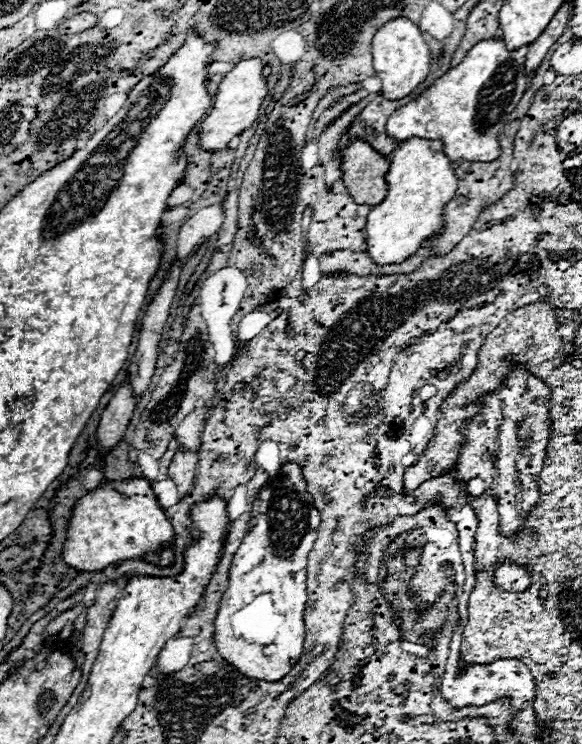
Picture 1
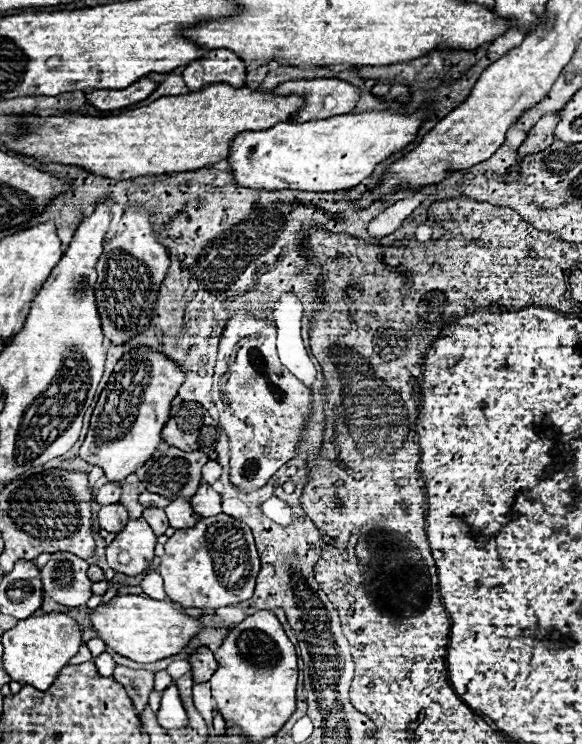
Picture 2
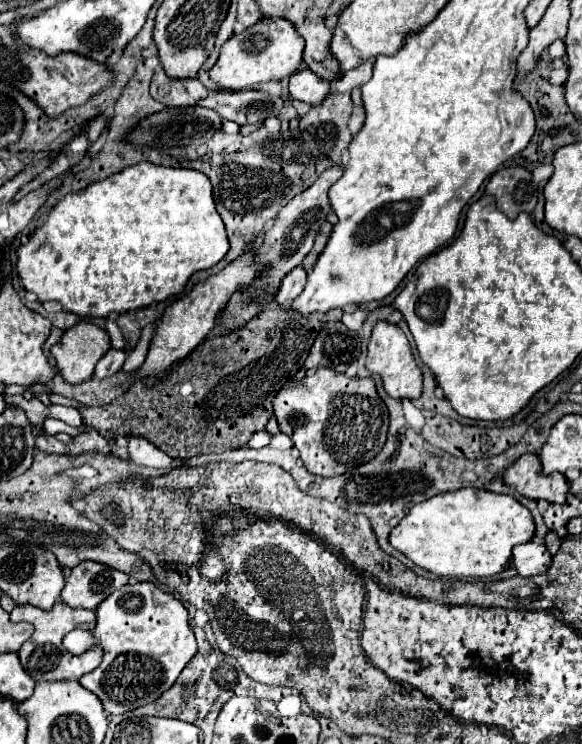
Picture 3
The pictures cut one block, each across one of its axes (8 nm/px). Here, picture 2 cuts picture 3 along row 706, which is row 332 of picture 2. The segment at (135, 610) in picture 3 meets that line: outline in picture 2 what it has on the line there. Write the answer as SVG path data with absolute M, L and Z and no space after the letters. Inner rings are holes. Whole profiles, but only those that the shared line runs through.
M138 206L126 210L118 224L116 236L104 246L104 252L96 264L96 304L102 320L102 330L108 342L122 344L126 342L126 338L138 334L148 326L168 266L168 254L152 234L150 214Z

